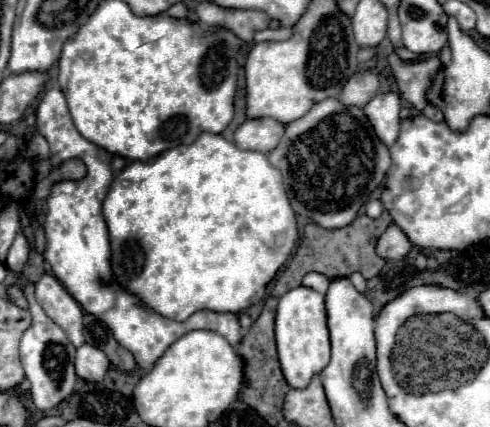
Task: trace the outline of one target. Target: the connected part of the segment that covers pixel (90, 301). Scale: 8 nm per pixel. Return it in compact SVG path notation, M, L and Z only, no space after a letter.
M52 88L44 94L38 106L38 116L33 130L46 138L50 150L54 150L52 146L58 146L58 154L62 154L62 157L80 158L88 168L88 174L82 180L60 182L52 188L52 196L48 198L46 218L44 218L44 232L46 232L44 258L52 266L52 274L66 286L66 290L80 302L80 306L86 312L94 314L98 320L106 322L114 338L118 338L118 344L126 346L126 350L130 350L130 354L134 356L136 364L144 370L150 370L172 342L176 342L178 338L182 338L186 332L192 330L218 332L230 342L230 346L236 348L238 342L242 340L240 322L236 314L218 314L218 312L202 310L192 314L186 322L174 322L154 314L140 300L126 294L118 286L100 286L102 280L110 276L110 244L108 244L106 222L102 218L102 200L112 182L112 170L110 170L112 156L104 148L80 136L80 132L76 130L68 114L68 106L60 88Z

